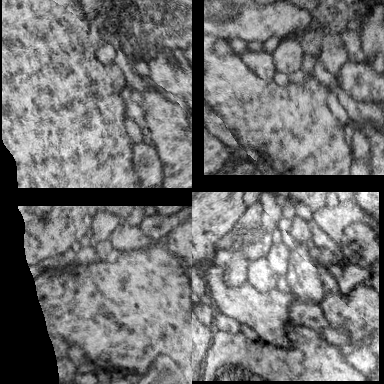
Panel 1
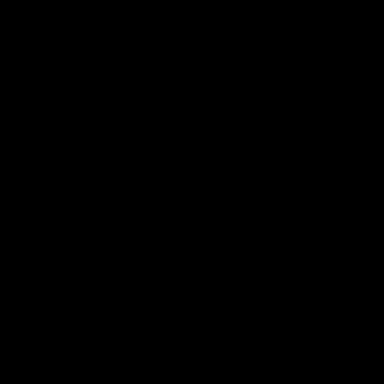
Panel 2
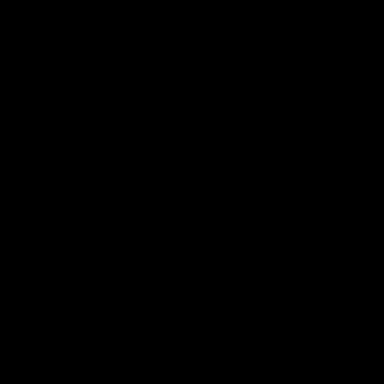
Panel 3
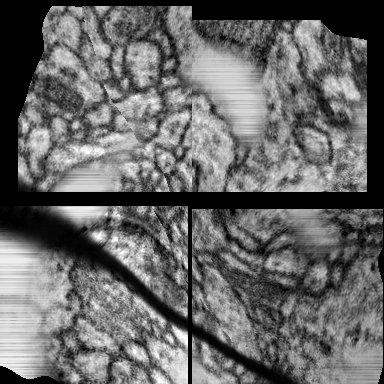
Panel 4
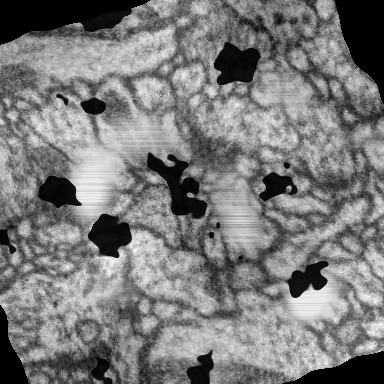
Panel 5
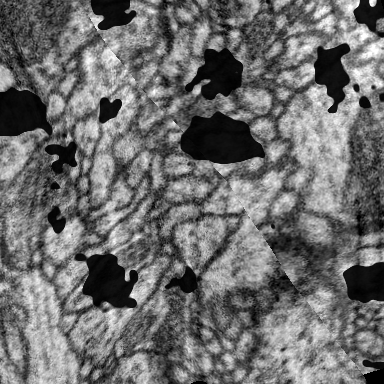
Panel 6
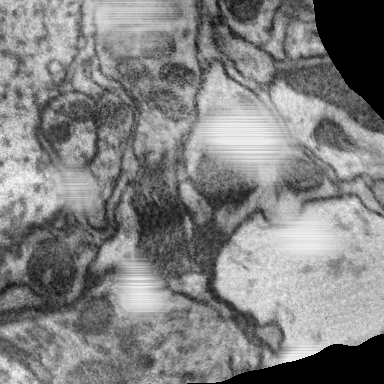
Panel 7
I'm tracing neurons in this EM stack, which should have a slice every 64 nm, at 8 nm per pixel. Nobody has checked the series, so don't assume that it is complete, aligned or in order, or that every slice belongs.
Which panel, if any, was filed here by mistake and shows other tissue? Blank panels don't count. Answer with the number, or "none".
7

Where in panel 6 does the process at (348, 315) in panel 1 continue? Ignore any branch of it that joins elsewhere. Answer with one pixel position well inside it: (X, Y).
(299, 49)

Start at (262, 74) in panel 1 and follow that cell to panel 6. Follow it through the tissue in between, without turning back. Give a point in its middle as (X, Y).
(78, 265)

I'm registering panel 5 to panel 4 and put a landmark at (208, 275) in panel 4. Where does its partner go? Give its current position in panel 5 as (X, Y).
(125, 179)

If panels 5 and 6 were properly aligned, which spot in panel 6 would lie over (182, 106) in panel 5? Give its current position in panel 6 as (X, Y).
(89, 231)

